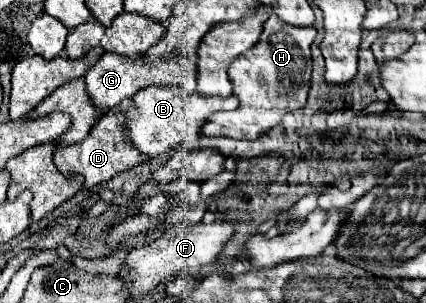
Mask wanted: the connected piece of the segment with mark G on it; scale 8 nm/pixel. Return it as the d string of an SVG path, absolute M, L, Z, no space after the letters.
M104 52L100 60L86 72L86 88L88 96L100 110L110 110L118 106L122 100L132 98L138 90L154 84L178 84L186 90L196 90L198 66L186 58L186 54L178 54L178 58L158 58L158 62L146 62L146 54L140 58L128 58L114 52Z

